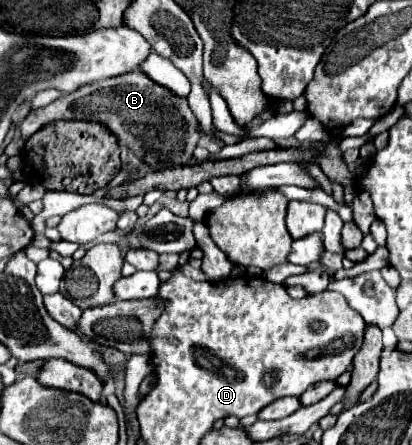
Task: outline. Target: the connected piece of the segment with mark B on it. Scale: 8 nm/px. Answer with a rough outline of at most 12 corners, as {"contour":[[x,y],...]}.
{"contour":[[138,70],[64,94],[20,124],[106,126],[148,170],[188,166],[188,98]]}

